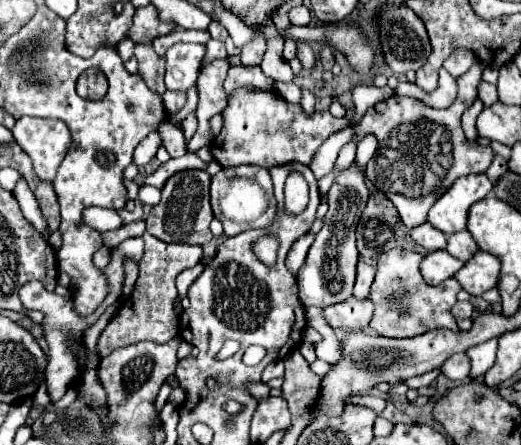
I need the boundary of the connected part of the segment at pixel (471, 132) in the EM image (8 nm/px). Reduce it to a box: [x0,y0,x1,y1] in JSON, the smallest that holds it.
[463,99,483,141]

